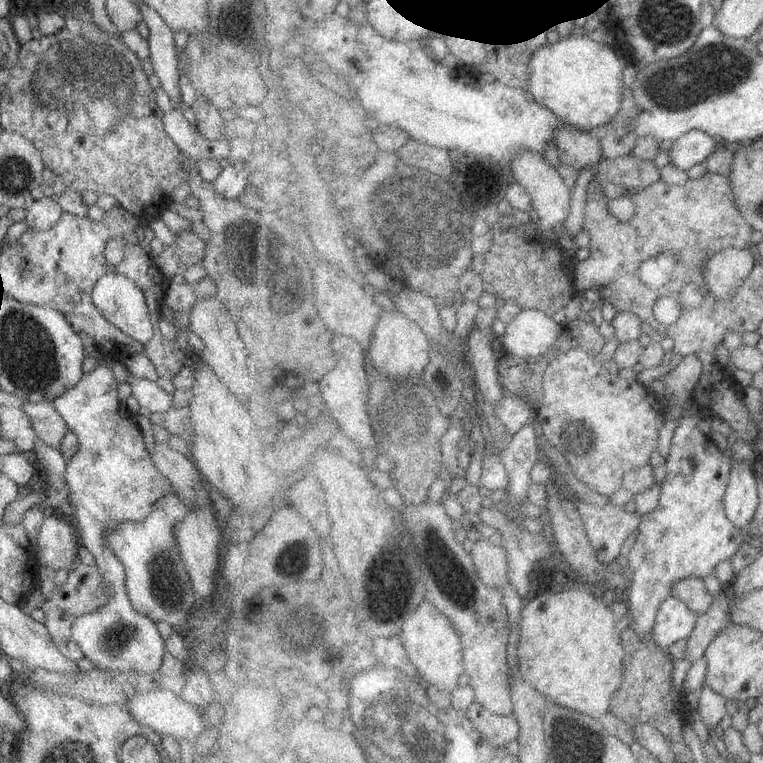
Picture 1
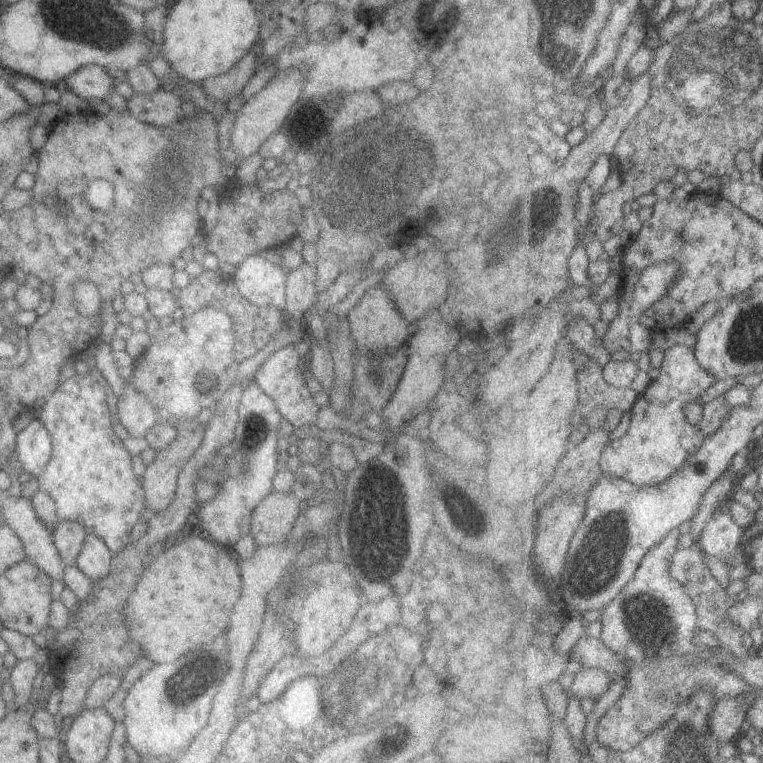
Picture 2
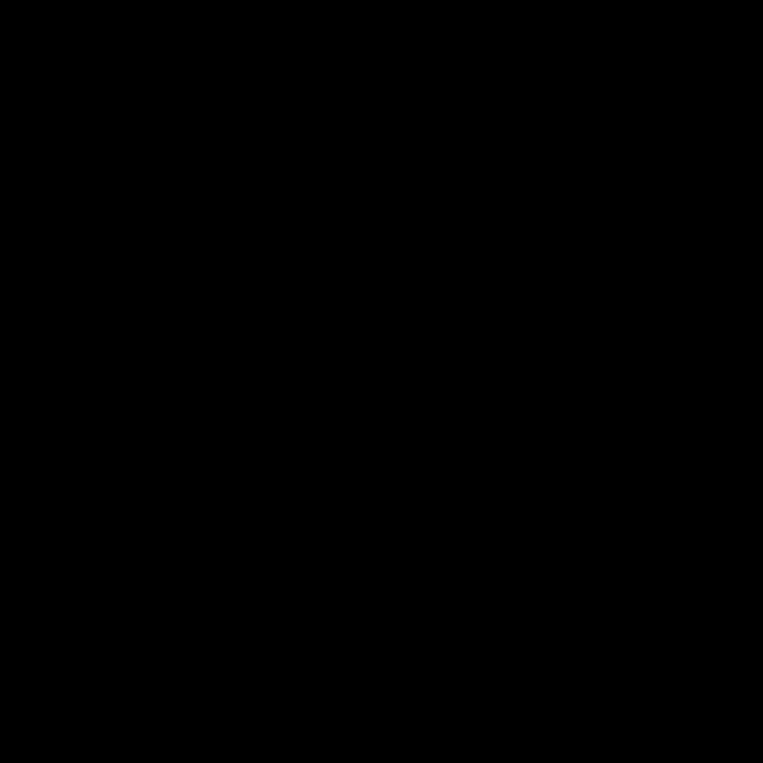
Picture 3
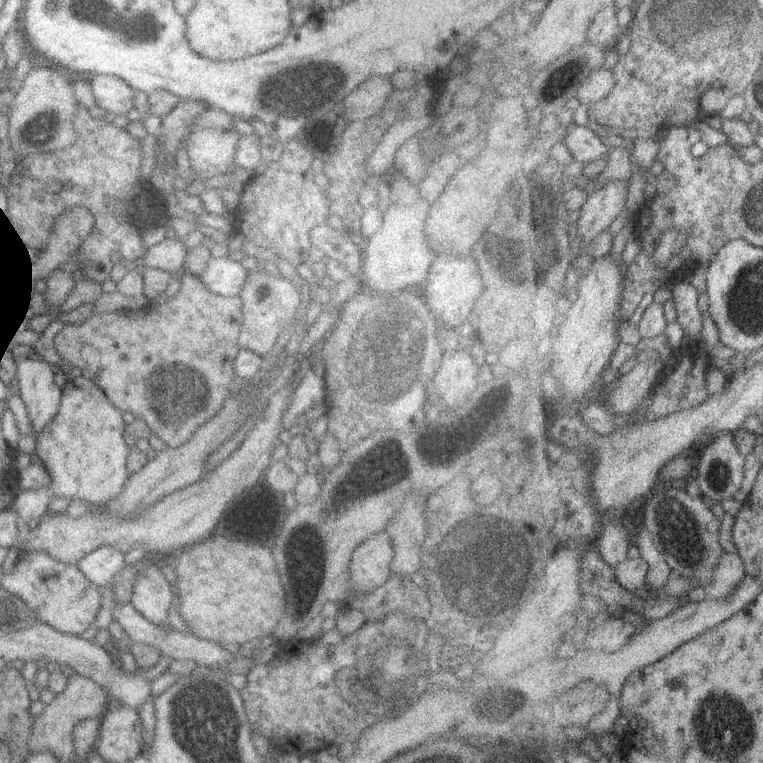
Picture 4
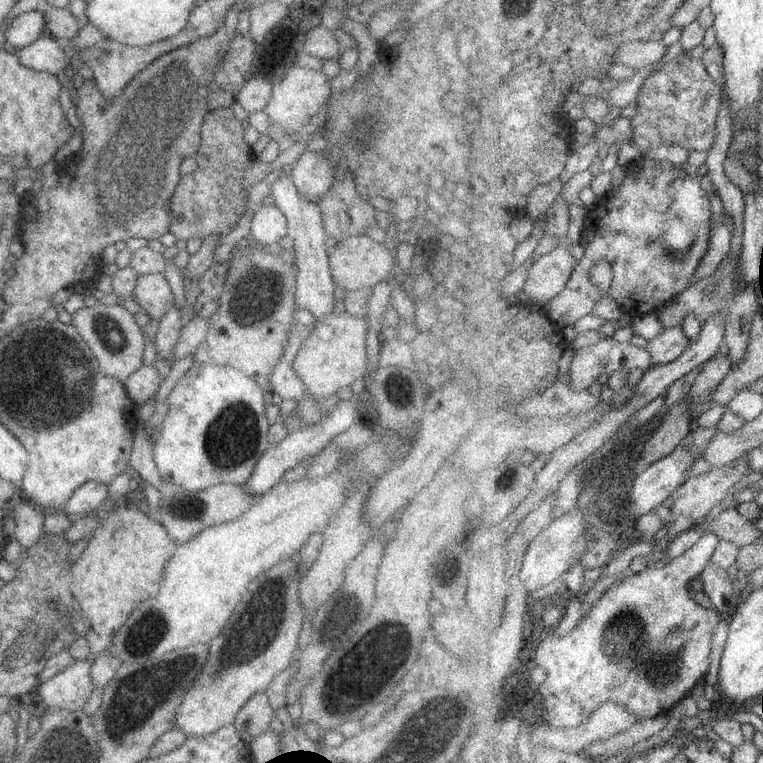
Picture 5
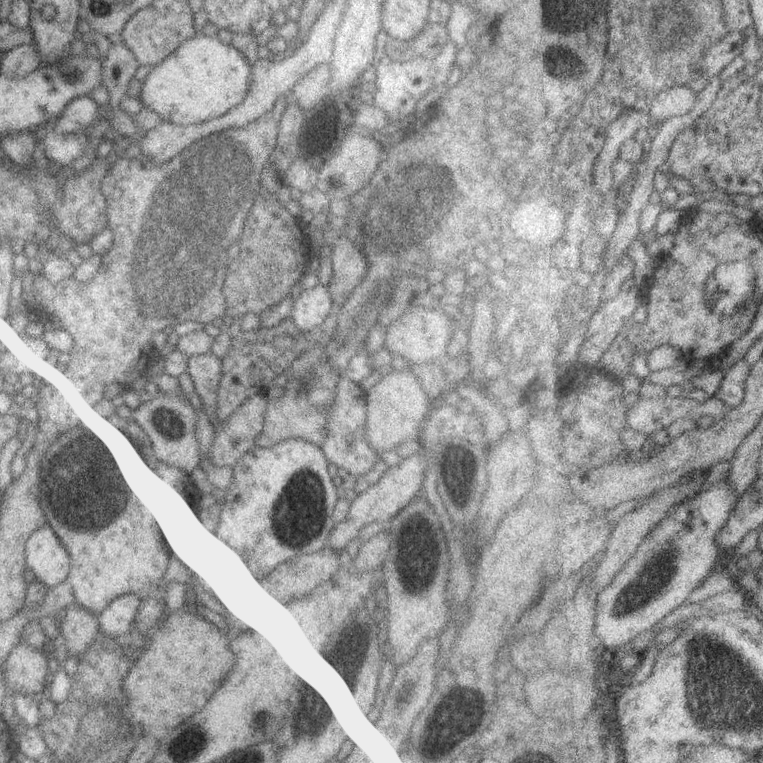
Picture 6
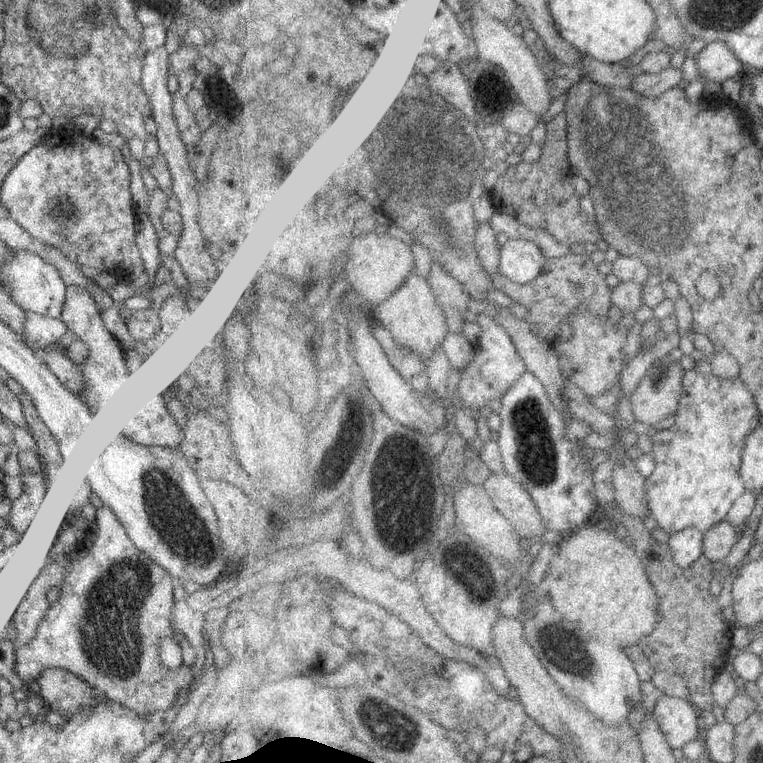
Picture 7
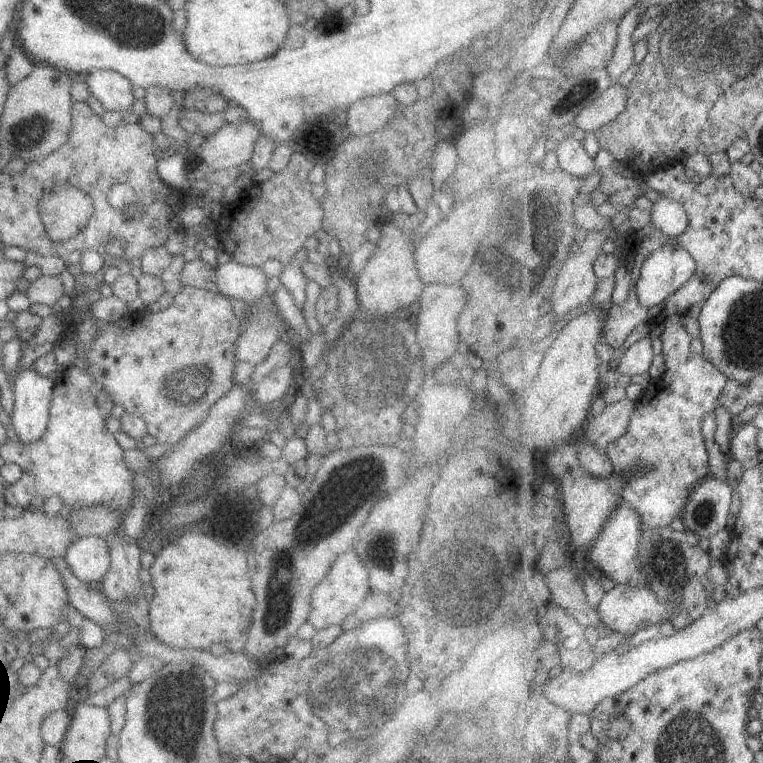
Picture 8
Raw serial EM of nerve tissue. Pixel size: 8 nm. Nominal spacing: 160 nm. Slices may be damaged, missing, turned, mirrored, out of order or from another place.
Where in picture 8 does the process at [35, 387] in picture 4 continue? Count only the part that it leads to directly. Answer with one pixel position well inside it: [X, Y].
[32, 394]

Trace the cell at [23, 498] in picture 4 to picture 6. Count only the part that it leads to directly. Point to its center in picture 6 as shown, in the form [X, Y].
[110, 554]

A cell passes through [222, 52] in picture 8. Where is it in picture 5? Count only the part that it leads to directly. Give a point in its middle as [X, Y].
[151, 1]

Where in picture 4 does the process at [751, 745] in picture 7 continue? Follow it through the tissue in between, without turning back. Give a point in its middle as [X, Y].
[81, 699]

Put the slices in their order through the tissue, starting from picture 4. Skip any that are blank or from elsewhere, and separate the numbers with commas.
4, 8, 1, 2, 7, 6, 5

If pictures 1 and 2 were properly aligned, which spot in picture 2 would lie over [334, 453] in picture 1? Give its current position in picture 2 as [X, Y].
[441, 412]

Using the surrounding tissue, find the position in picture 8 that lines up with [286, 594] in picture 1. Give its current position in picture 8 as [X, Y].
[480, 556]

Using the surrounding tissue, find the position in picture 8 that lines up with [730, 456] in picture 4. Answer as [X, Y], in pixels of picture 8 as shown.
[716, 485]

